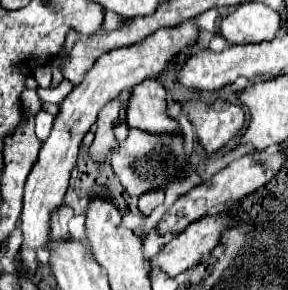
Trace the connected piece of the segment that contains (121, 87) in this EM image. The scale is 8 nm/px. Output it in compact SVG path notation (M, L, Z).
M184 21L180 27L158 29L156 33L148 35L146 39L142 39L140 43L134 43L130 47L112 49L96 59L92 69L86 71L84 79L78 85L74 85L70 95L66 95L66 99L58 105L58 115L54 119L52 131L40 147L38 159L28 175L26 189L24 189L24 209L22 209L24 243L20 249L22 267L24 267L22 273L36 271L36 267L38 267L36 251L48 243L50 213L64 201L64 193L66 193L68 181L70 181L70 171L76 165L80 143L82 143L86 131L96 123L100 109L110 99L118 97L122 91L132 89L134 85L142 83L144 79L156 77L160 71L164 71L166 63L170 63L178 51L192 45L196 41L196 37L198 37L198 29L194 27L194 23Z

